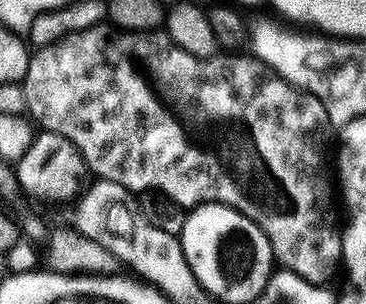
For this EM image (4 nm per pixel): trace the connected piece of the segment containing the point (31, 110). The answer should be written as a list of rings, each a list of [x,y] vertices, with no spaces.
[[[99,25],[84,29],[80,33],[72,33],[59,43],[37,48],[30,56],[26,77],[21,82],[22,92],[26,98],[29,118],[41,130],[54,131],[72,141],[72,145],[76,145],[76,149],[82,154],[87,168],[91,172],[95,171],[98,179],[112,181],[128,188],[131,193],[162,191],[172,197],[172,201],[187,209],[200,207],[204,203],[222,203],[226,207],[236,209],[266,234],[270,248],[274,250],[275,260],[285,270],[294,272],[310,283],[325,285],[342,263],[342,231],[340,223],[338,227],[338,207],[334,204],[336,179],[332,174],[331,160],[330,163],[326,160],[332,116],[316,96],[301,91],[286,79],[274,74],[274,70],[266,66],[261,59],[249,54],[238,54],[242,53],[219,53],[212,59],[198,59],[192,53],[177,47],[165,30],[123,31],[113,25]]]

